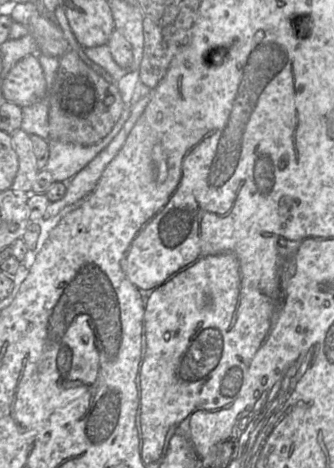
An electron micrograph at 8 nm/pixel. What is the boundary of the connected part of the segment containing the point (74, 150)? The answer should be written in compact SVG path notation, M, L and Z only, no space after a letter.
M110 133L100 142L91 146L48 140L49 159L45 169L55 181L67 183L101 151L108 147L116 135Z

